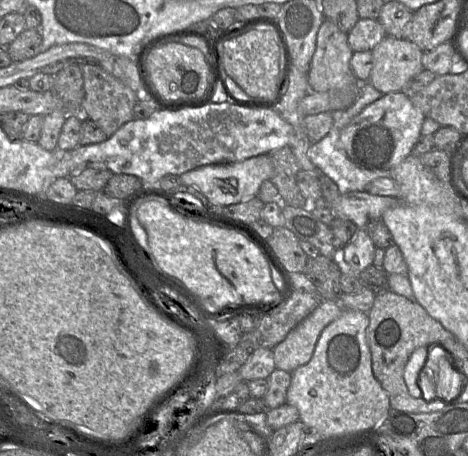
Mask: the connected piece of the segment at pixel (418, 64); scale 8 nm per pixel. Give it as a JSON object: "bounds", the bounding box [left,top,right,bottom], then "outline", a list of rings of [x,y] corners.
{"bounds":[368,35,424,94],"outline":[[[386,35],[372,49],[373,68],[368,82],[382,94],[399,92],[423,69],[424,51],[408,39]]]}

